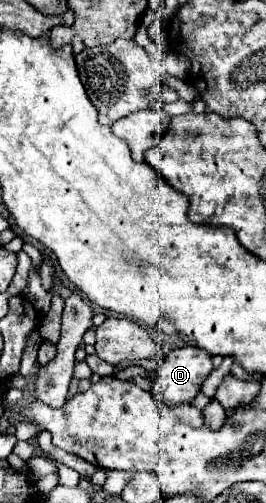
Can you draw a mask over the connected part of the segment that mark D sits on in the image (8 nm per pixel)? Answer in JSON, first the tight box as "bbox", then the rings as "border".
{"bbox":[152,346,212,404],"border":[[[198,346],[172,350],[156,370],[152,394],[164,404],[190,402],[212,372],[212,356]]]}

